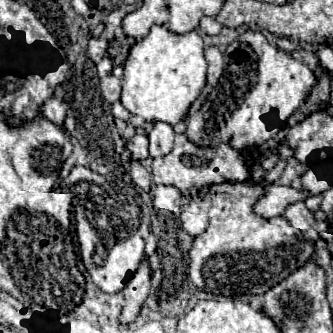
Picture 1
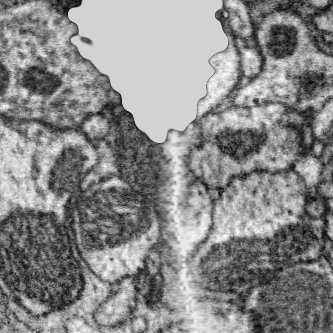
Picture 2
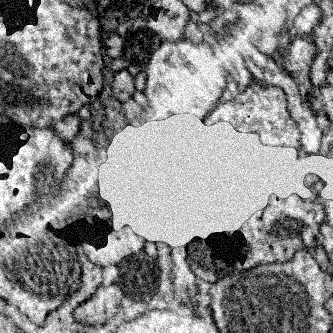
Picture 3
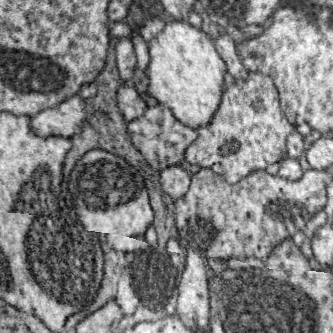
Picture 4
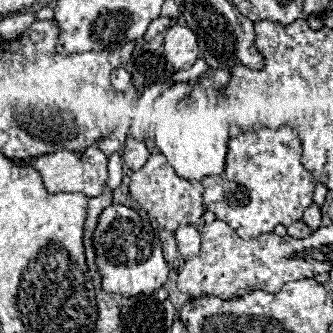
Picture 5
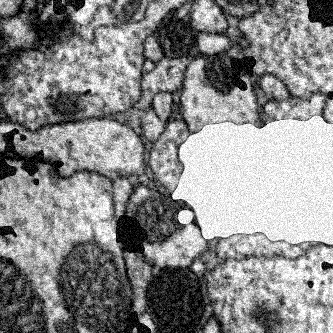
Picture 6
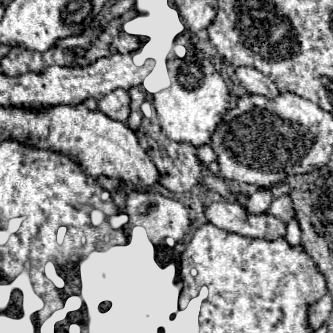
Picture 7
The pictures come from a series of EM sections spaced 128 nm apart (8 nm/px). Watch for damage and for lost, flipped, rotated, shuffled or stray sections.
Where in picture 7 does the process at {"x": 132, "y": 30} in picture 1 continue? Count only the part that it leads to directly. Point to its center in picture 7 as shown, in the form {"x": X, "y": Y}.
{"x": 199, "y": 9}

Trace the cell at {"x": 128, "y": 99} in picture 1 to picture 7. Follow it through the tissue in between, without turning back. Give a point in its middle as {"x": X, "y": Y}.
{"x": 189, "y": 102}

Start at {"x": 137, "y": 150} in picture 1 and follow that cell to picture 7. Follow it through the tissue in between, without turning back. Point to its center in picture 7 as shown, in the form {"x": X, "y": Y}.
{"x": 116, "y": 105}

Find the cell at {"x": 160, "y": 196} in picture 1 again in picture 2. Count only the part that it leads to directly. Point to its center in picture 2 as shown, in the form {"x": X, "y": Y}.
{"x": 198, "y": 218}

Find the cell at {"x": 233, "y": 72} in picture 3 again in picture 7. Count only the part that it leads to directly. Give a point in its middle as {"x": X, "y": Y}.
{"x": 254, "y": 80}

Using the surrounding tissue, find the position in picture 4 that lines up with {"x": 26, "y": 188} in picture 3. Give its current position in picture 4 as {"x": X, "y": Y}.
{"x": 23, "y": 160}

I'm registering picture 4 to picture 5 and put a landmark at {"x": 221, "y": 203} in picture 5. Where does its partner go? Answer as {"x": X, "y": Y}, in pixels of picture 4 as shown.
{"x": 214, "y": 154}

